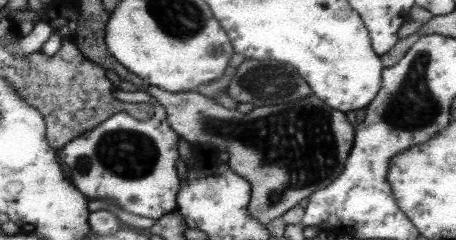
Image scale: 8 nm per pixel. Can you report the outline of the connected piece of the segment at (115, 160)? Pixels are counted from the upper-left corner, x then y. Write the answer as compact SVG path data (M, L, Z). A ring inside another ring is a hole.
M118 91L114 97L122 103L148 103L154 113L148 121L140 121L128 113L116 113L100 123L100 127L72 139L68 147L58 151L58 159L68 167L68 179L88 201L108 201L122 211L158 221L176 209L176 195L180 191L174 171L176 131L170 131L166 109L154 97L128 91Z

